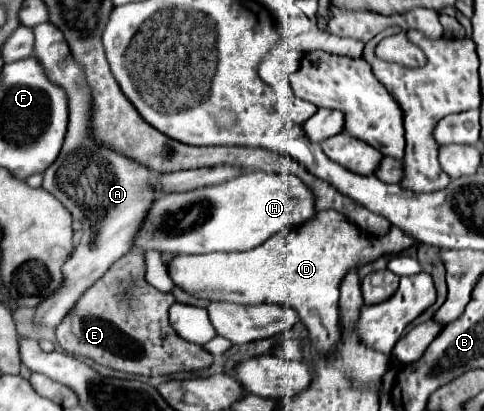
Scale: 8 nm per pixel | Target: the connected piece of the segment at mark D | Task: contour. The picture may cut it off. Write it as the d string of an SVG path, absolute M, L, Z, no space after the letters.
M317 211L309 221L297 227L289 227L285 231L275 233L269 237L263 245L249 249L249 251L233 251L233 253L205 253L205 255L177 255L169 263L169 275L177 287L181 287L185 293L197 297L197 299L207 299L207 301L229 301L237 305L261 305L261 303L273 303L273 305L283 305L291 307L297 311L301 323L309 329L311 337L317 339L319 351L327 353L339 337L337 329L337 319L339 319L339 283L341 277L353 269L361 267L369 261L375 261L383 253L393 253L407 249L415 241L405 235L401 229L391 227L391 231L385 237L373 239L365 237L353 223L349 223L341 213L337 211Z

